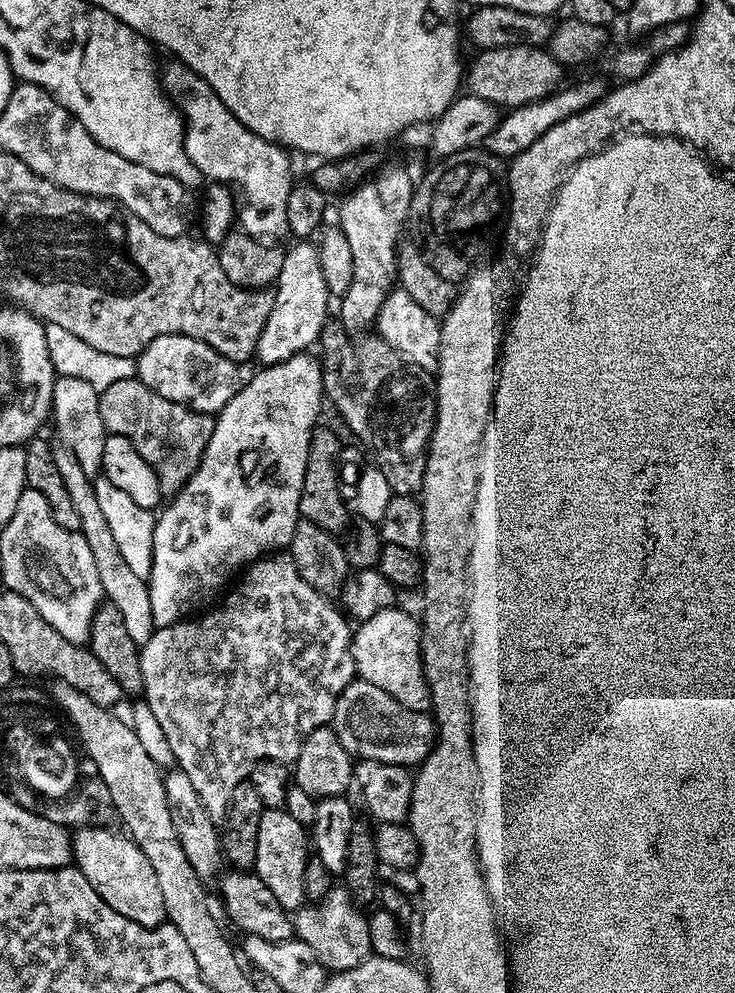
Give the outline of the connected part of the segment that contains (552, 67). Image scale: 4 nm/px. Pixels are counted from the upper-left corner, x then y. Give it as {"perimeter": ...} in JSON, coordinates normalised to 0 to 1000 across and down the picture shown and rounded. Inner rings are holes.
{"perimeter":[[[706,44],[705,46],[688,46],[687,48],[661,48],[657,49],[652,53],[653,57],[649,58],[648,61],[644,62],[642,65],[635,65],[634,68],[634,89],[641,96],[649,97],[650,99],[661,99],[667,104],[673,105],[676,107],[687,107],[688,105],[693,110],[706,109],[710,105],[728,105],[731,101],[739,100],[740,97],[750,97],[752,93],[758,92],[763,88],[765,82],[762,80],[766,79],[769,69],[762,65],[761,62],[756,61],[751,57],[751,53],[741,50],[739,47],[722,48],[721,46],[716,46],[714,44]]]}

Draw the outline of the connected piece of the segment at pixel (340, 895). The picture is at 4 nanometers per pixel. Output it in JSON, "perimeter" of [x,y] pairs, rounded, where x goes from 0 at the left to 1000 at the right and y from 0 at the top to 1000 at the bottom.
{"perimeter":[[[468,894],[465,898],[450,895],[437,908],[420,909],[401,919],[400,939],[411,950],[422,953],[430,967],[444,977],[479,976],[506,961],[501,924],[487,919],[475,895]]]}

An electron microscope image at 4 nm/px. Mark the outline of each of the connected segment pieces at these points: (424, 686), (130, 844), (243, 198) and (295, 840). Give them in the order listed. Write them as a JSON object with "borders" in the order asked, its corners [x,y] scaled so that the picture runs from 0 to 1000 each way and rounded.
{"borders":[[[[543,611],[520,613],[483,633],[479,644],[479,661],[488,684],[509,688],[525,695],[532,703],[563,717],[581,718],[588,711],[582,699],[582,684],[576,677],[573,665],[573,629],[567,621],[543,616]]],[[[152,832],[105,833],[98,842],[102,873],[161,920],[196,934],[214,934],[224,930],[226,912],[220,908],[220,896],[215,892],[210,872],[204,872],[204,864],[193,860],[178,842],[156,836]]],[[[233,63],[224,68],[222,65],[220,88],[230,98],[242,102],[253,122],[249,142],[257,164],[265,166],[273,178],[284,177],[284,182],[320,190],[329,206],[324,226],[331,233],[348,242],[381,244],[385,238],[393,237],[390,204],[400,188],[397,161],[392,158],[396,156],[371,141],[356,139],[329,127],[307,103],[297,99],[293,91],[268,73],[261,73],[252,64]]],[[[359,814],[355,820],[355,828],[351,829],[348,873],[346,877],[352,886],[362,888],[367,900],[373,900],[373,904],[378,904],[378,908],[389,916],[407,915],[415,909],[412,881],[416,879],[420,861],[422,842],[416,834],[403,828],[386,814]]]]}

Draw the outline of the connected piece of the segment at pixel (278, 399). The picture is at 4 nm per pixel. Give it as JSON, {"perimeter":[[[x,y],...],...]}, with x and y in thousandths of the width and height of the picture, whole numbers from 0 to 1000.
{"perimeter":[[[407,354],[404,359],[396,359],[377,367],[355,370],[352,373],[355,375],[350,377],[348,381],[343,384],[339,382],[327,395],[318,397],[318,401],[313,405],[307,405],[306,411],[293,420],[288,436],[286,437],[286,445],[280,449],[278,460],[272,462],[272,468],[264,473],[264,477],[250,487],[249,491],[230,503],[234,505],[230,506],[229,513],[226,513],[226,508],[222,515],[214,519],[212,533],[210,534],[210,554],[207,555],[207,577],[201,579],[200,583],[201,597],[204,598],[204,614],[210,618],[210,626],[214,632],[231,631],[234,628],[260,621],[268,615],[265,612],[271,608],[278,608],[276,610],[287,609],[312,591],[310,583],[320,578],[321,572],[328,571],[327,573],[331,573],[355,561],[363,561],[377,554],[390,553],[400,542],[403,526],[410,523],[407,499],[411,497],[412,482],[416,480],[418,461],[422,457],[424,436],[433,431],[430,422],[435,419],[435,402],[439,404],[444,399],[441,393],[441,372],[429,358],[419,354]]]}

